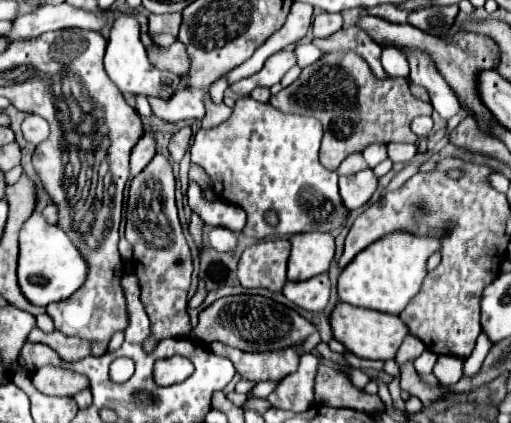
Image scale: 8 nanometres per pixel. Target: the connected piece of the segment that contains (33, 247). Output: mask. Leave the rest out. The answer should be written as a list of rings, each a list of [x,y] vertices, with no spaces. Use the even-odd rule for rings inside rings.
[[[34,213],[20,231],[20,259],[18,259],[18,279],[20,289],[26,299],[34,305],[48,305],[52,301],[68,299],[76,293],[86,277],[90,265],[80,253],[80,249],[72,243],[72,239],[58,225],[46,223],[42,213]]]

